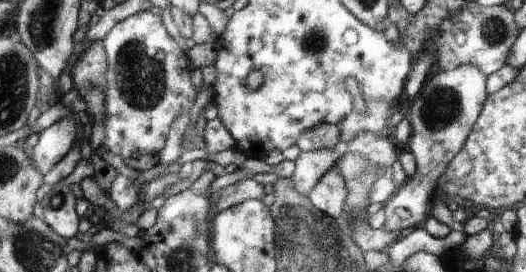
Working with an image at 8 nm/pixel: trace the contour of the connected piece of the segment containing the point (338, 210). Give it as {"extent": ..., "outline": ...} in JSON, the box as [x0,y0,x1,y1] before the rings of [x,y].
{"extent":[307,165,347,220],"outline":[[[333,165],[319,179],[319,184],[313,187],[313,191],[307,197],[318,211],[336,220],[347,209],[347,203],[345,203],[347,201],[347,193],[343,177],[339,174],[337,165]]]}

